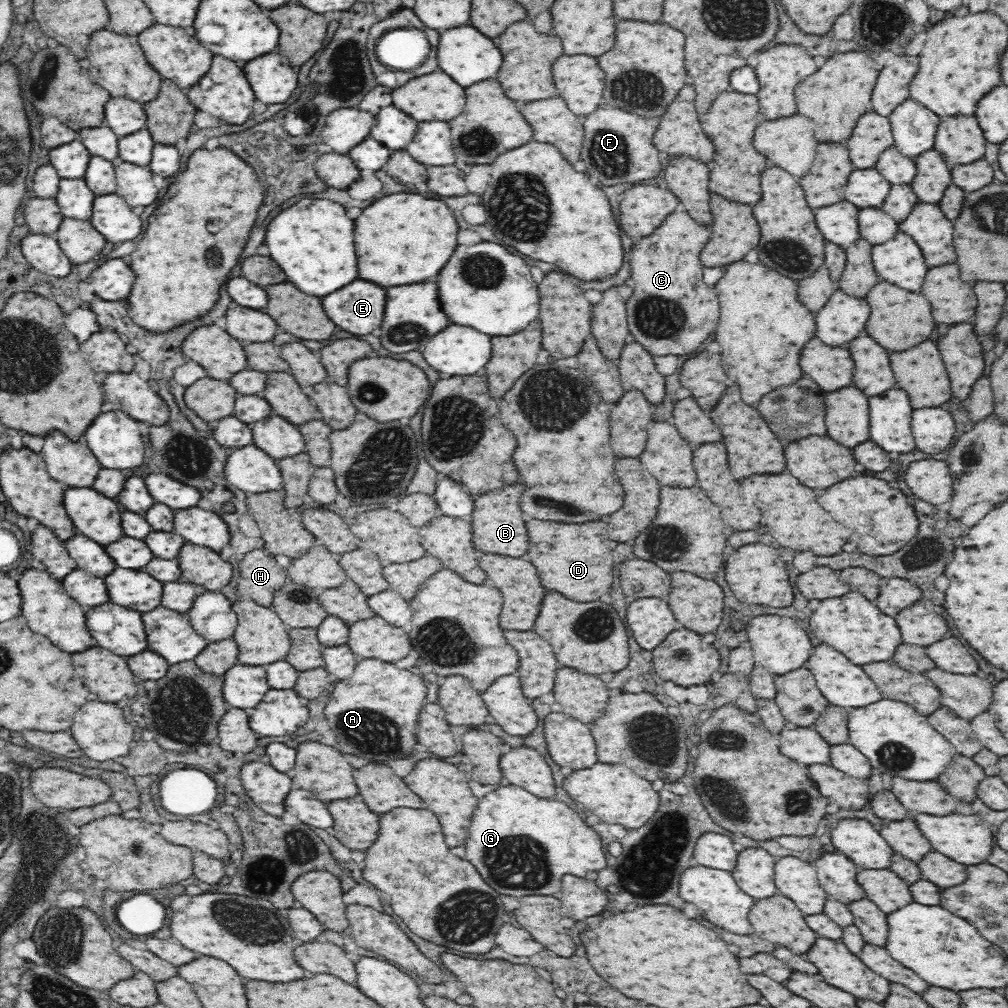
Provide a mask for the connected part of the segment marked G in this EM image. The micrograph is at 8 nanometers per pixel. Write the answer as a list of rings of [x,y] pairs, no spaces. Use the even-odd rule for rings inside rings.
[[[515,785],[499,787],[480,798],[471,820],[470,838],[466,842],[466,860],[470,860],[480,870],[482,878],[500,894],[516,898],[538,894],[552,896],[560,892],[564,874],[584,878],[588,872],[598,872],[606,868],[606,854],[600,834],[592,828],[586,828],[572,808],[555,798],[540,798]]]

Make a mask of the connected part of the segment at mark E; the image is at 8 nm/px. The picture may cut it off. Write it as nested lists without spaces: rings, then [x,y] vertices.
[[[354,280],[336,294],[324,298],[324,308],[342,330],[372,334],[382,326],[386,312],[386,290],[374,282]]]

